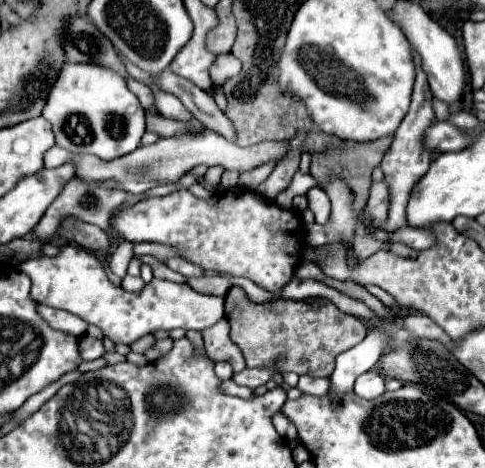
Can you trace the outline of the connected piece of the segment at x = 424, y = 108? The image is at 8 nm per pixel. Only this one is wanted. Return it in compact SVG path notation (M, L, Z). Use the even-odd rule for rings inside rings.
M414 51L414 61L416 61L416 83L414 83L414 93L412 93L412 105L410 111L406 113L406 117L402 119L400 127L394 133L394 141L390 145L390 149L386 151L380 167L384 171L386 183L390 187L390 211L388 211L388 221L386 221L386 231L394 233L398 227L408 227L406 221L406 203L410 197L410 191L414 189L414 183L418 183L418 179L422 177L422 173L428 171L432 155L424 149L422 143L422 135L424 131L434 123L434 111L432 111L432 95L430 95L430 87L426 81L426 75L420 69L420 57Z

